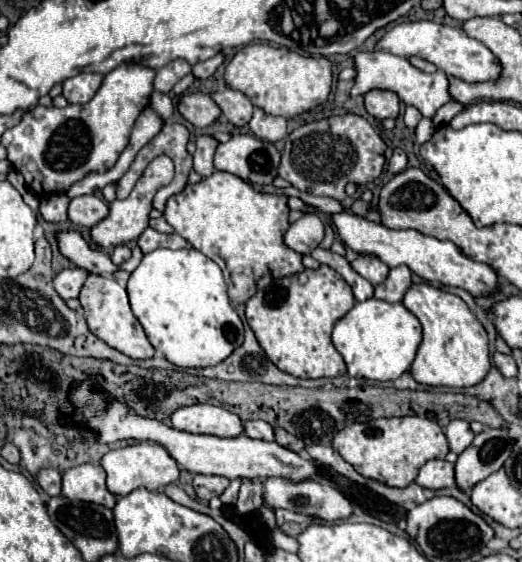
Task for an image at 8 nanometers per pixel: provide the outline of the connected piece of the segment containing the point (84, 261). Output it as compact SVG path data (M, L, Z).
M64 231L58 235L58 243L60 243L60 253L64 257L68 257L74 265L86 269L92 275L114 275L116 271L120 271L120 265L114 265L110 255L90 249L88 243L82 239L80 233L76 231Z

